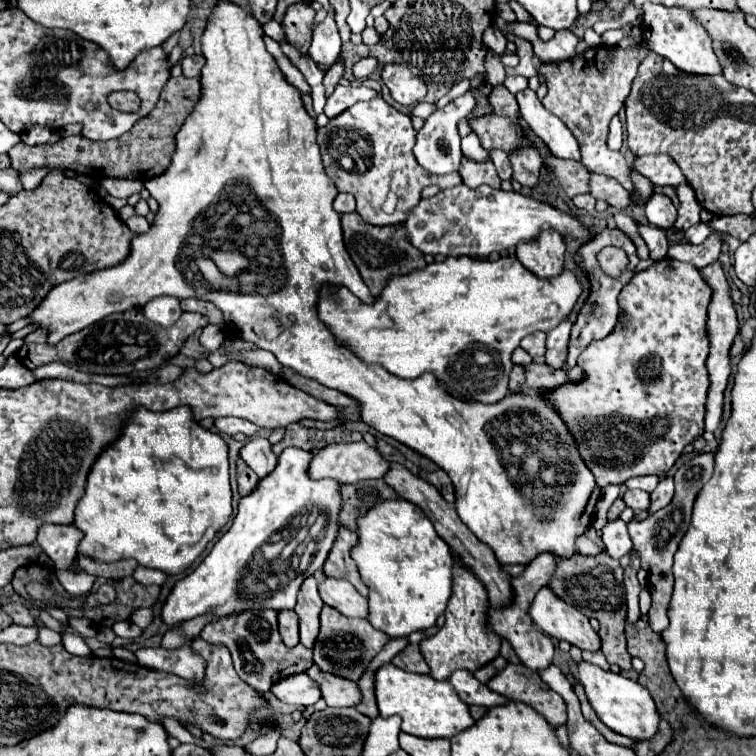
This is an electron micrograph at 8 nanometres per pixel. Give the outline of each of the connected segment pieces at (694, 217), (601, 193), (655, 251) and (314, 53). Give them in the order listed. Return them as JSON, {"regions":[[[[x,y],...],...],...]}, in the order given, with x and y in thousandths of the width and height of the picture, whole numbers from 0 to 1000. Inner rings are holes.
{"regions":[[[[899,245],[892,250],[894,253],[894,261],[899,266],[899,276],[897,276],[897,290],[892,295],[894,303],[899,306],[907,306],[910,300],[926,295],[926,269],[921,266],[921,258],[918,258],[918,250],[913,245]]],[[[780,231],[780,258],[786,263],[796,263],[815,276],[828,276],[836,271],[836,263],[825,247],[815,237],[804,237],[802,231]]],[[[847,298],[847,311],[857,324],[860,332],[860,343],[870,345],[876,340],[881,340],[884,332],[884,316],[881,316],[881,306],[873,306],[870,300],[857,300],[857,298]]],[[[434,17],[434,22],[423,33],[415,36],[415,49],[413,49],[413,60],[407,65],[407,73],[418,83],[439,86],[450,70],[450,60],[452,60],[452,54],[447,46],[442,20]]]]}

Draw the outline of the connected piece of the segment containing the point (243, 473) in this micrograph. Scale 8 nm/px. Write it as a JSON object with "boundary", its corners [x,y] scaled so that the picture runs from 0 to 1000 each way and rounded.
{"boundary":[[[317,604],[312,607],[312,636],[315,636],[315,652],[320,657],[328,655],[331,649],[336,649],[339,639],[341,639],[341,631],[336,628],[336,623]]]}

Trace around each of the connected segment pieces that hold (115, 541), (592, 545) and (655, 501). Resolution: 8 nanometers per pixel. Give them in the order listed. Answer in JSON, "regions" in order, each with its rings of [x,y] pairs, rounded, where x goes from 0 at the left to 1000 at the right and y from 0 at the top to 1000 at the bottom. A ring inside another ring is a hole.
{"regions":[[[[185,538],[175,554],[164,562],[159,578],[130,604],[130,610],[124,612],[119,628],[116,628],[116,636],[114,636],[114,652],[111,657],[106,660],[103,671],[101,671],[101,687],[98,687],[98,694],[111,702],[111,713],[103,724],[103,731],[108,734],[116,734],[127,742],[159,742],[159,739],[180,739],[188,750],[196,750],[196,753],[209,753],[209,755],[217,755],[220,761],[235,761],[241,755],[246,755],[257,742],[259,737],[272,726],[272,721],[278,718],[278,713],[302,692],[304,681],[307,681],[307,668],[304,668],[304,660],[307,660],[307,649],[304,649],[304,634],[302,634],[302,589],[294,583],[291,575],[275,570],[275,567],[267,567],[257,554],[254,554],[254,546],[249,538],[235,538],[235,541],[228,541],[228,544],[220,544],[220,546],[201,546],[190,538]]],[[[770,708],[770,710],[762,713],[762,724],[765,724],[767,734],[791,734],[791,731],[796,731],[796,724],[788,721],[788,716],[778,713],[775,708]]],[[[886,631],[884,634],[876,634],[870,639],[870,644],[860,652],[857,681],[865,681],[870,673],[878,673],[889,663],[889,655],[892,655],[892,636]]]]}

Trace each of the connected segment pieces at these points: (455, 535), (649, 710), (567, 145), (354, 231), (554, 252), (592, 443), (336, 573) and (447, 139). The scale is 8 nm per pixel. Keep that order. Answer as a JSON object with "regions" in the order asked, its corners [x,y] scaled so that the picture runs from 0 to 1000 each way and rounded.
{"regions":[[[[519,612],[519,620],[511,626],[508,636],[511,636],[529,657],[534,657],[537,663],[553,668],[553,671],[566,681],[566,687],[571,687],[574,700],[577,700],[579,708],[595,721],[595,726],[601,729],[603,739],[608,739],[608,745],[611,745],[616,753],[622,753],[622,755],[635,766],[635,771],[643,776],[646,792],[648,792],[651,803],[667,803],[667,800],[672,800],[672,798],[677,795],[675,761],[669,761],[669,758],[661,753],[661,745],[656,742],[653,731],[651,731],[640,718],[635,718],[635,716],[630,713],[630,708],[624,708],[624,702],[608,689],[608,684],[603,681],[601,671],[595,671],[595,668],[585,660],[585,655],[579,652],[577,644],[571,644],[569,639],[563,639],[563,636],[558,636],[556,631],[545,628],[545,626],[542,626],[534,615],[529,615],[529,612]]],[[[770,874],[770,877],[754,877],[754,885],[759,890],[759,898],[772,906],[775,922],[778,922],[783,938],[791,943],[791,948],[796,951],[796,956],[802,962],[807,962],[810,967],[815,967],[820,972],[841,978],[841,980],[862,978],[870,970],[873,946],[870,946],[868,930],[860,922],[860,917],[857,917],[854,909],[849,909],[847,903],[833,901],[833,898],[817,893],[817,890],[796,888],[794,882],[780,880],[775,874]]],[[[693,118],[683,123],[683,134],[688,139],[690,157],[701,165],[709,181],[714,181],[722,189],[730,205],[735,205],[738,210],[767,213],[765,187],[759,184],[757,173],[714,136],[714,131],[704,118]]],[[[463,282],[463,284],[452,284],[452,303],[455,303],[458,329],[495,393],[503,393],[505,382],[511,380],[519,364],[540,364],[540,358],[561,356],[563,351],[561,335],[545,327],[545,321],[537,316],[537,303],[532,298],[495,300],[476,292],[474,282]]],[[[720,306],[709,321],[688,321],[683,329],[685,345],[712,366],[733,366],[746,351],[746,316],[735,306]]],[[[876,343],[854,358],[841,361],[817,390],[828,433],[812,435],[796,451],[786,451],[767,470],[765,483],[775,493],[772,504],[746,507],[722,520],[722,528],[733,533],[759,575],[765,597],[786,626],[791,644],[823,642],[841,628],[878,628],[889,620],[902,594],[931,573],[937,520],[934,414],[939,393],[942,382],[926,356],[902,345]]],[[[450,697],[450,710],[447,710],[442,726],[437,729],[437,734],[429,745],[429,758],[434,763],[442,763],[442,766],[463,769],[474,779],[476,787],[487,790],[487,776],[476,766],[474,750],[471,750],[468,739],[463,737],[466,724],[471,724],[471,713],[474,713],[474,708],[468,702],[460,702],[458,697]]],[[[622,120],[608,128],[608,131],[601,131],[598,136],[593,136],[587,144],[579,144],[574,147],[566,157],[563,157],[563,165],[553,173],[550,179],[550,192],[548,192],[548,205],[553,210],[553,216],[566,226],[566,229],[574,229],[574,231],[587,231],[587,229],[598,229],[606,224],[608,218],[608,210],[611,210],[611,200],[608,200],[608,179],[606,179],[606,160],[619,152],[624,144],[627,144],[630,134],[627,128],[622,126]]]]}

